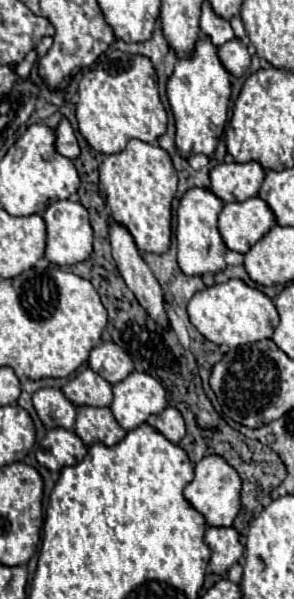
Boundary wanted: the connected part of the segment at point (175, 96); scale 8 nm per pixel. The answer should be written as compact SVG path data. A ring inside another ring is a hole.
M198 39L194 55L176 61L174 75L168 79L166 95L176 121L174 143L178 155L184 159L196 153L210 157L218 145L218 135L222 135L228 121L230 103L230 73L226 73L224 65L218 59L216 47L210 41Z

